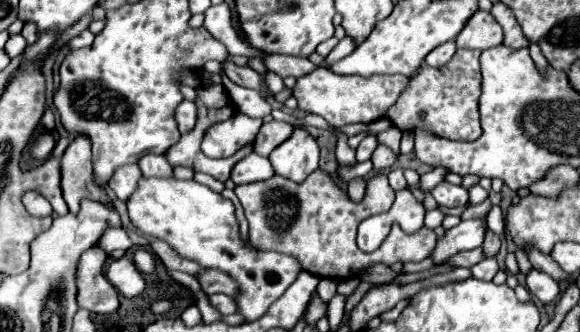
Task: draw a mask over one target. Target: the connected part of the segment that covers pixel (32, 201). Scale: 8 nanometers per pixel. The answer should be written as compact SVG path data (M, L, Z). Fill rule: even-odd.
M26 191L24 197L22 197L22 203L24 203L26 211L30 215L34 215L34 217L48 217L48 215L52 215L52 205L38 191Z

